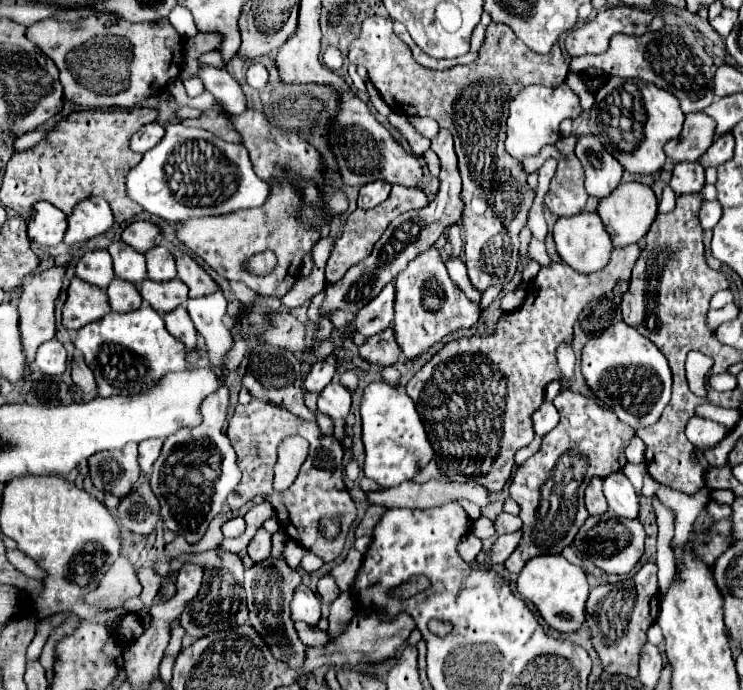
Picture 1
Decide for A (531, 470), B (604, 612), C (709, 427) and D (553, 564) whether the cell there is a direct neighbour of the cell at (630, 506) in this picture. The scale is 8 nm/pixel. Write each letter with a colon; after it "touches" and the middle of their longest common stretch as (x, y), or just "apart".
A: touches (611, 473)
B: apart
C: apart
D: apart

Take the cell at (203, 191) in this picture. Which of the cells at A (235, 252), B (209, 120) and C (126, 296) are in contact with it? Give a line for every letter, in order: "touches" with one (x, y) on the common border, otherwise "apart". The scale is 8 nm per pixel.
A: touches (232, 211)
B: touches (211, 133)
C: apart

